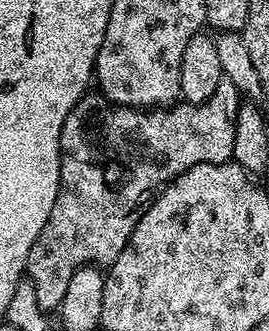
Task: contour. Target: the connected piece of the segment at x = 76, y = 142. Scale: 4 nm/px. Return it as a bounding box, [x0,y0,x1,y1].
[25,78,241,313]

